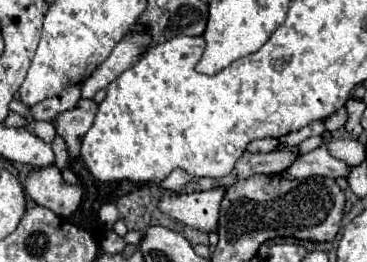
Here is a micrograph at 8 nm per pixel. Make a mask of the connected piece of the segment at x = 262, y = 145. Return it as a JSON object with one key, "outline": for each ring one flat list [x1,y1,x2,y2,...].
{"outline":[[264,138,264,140,254,140,254,142,250,142,248,144,248,152,262,152,262,154,266,154,266,152,272,152,272,150,276,150,278,148,278,140,276,138]]}

